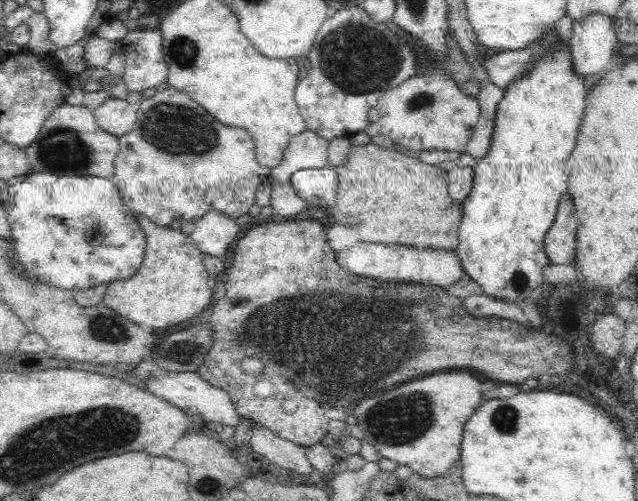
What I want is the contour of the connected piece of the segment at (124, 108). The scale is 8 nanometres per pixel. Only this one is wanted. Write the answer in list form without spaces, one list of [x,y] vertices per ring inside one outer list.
[[[110,96],[93,110],[98,126],[114,136],[124,136],[134,128],[137,120],[137,107],[124,99]]]

